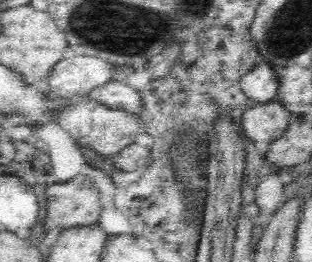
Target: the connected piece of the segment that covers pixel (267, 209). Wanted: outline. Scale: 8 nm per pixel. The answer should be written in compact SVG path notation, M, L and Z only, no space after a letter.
M275 167L264 181L259 182L256 189L256 202L258 206L258 219L260 227L266 227L276 213L276 209L285 203L284 184L279 178L280 169Z

